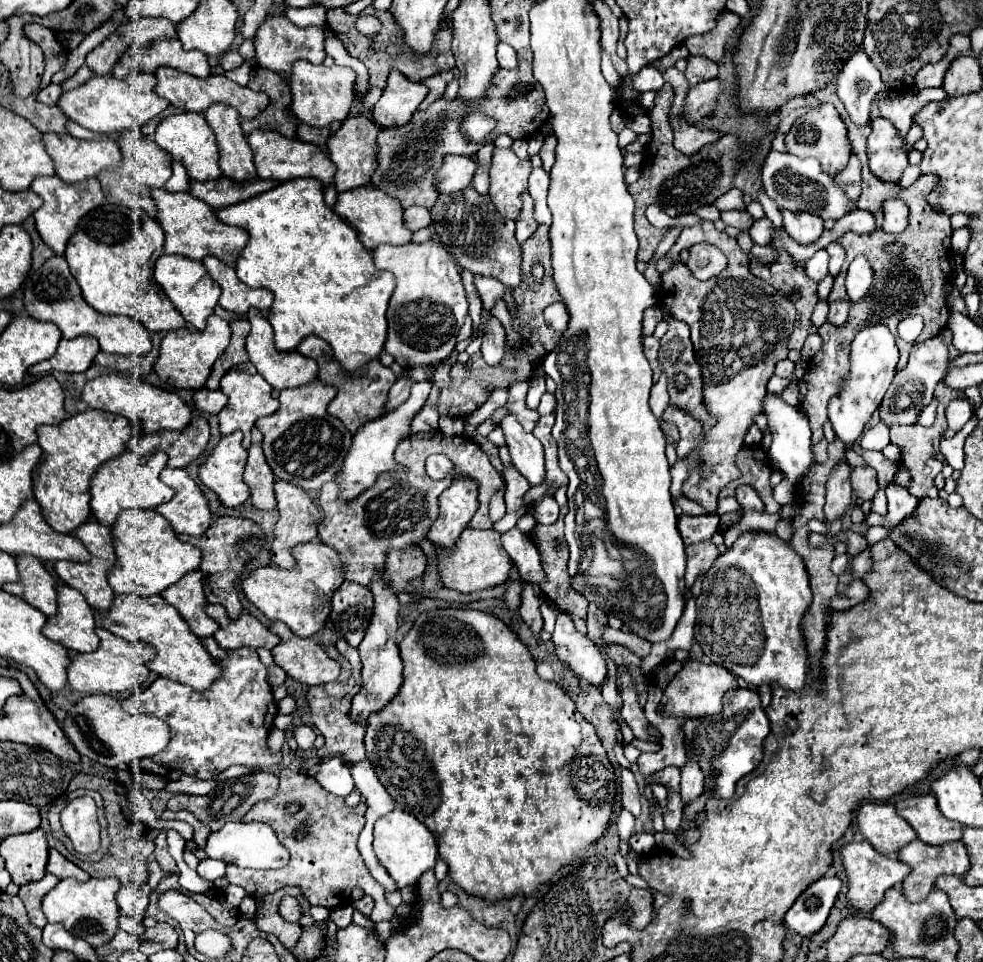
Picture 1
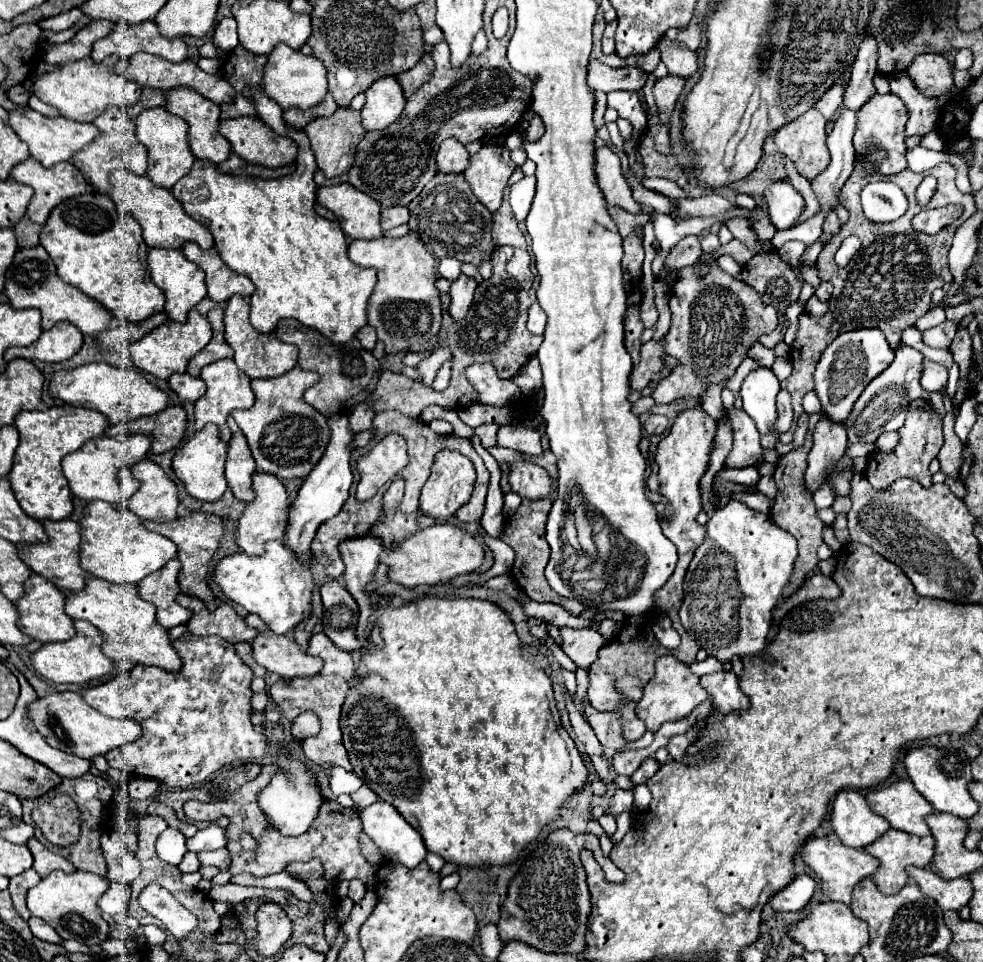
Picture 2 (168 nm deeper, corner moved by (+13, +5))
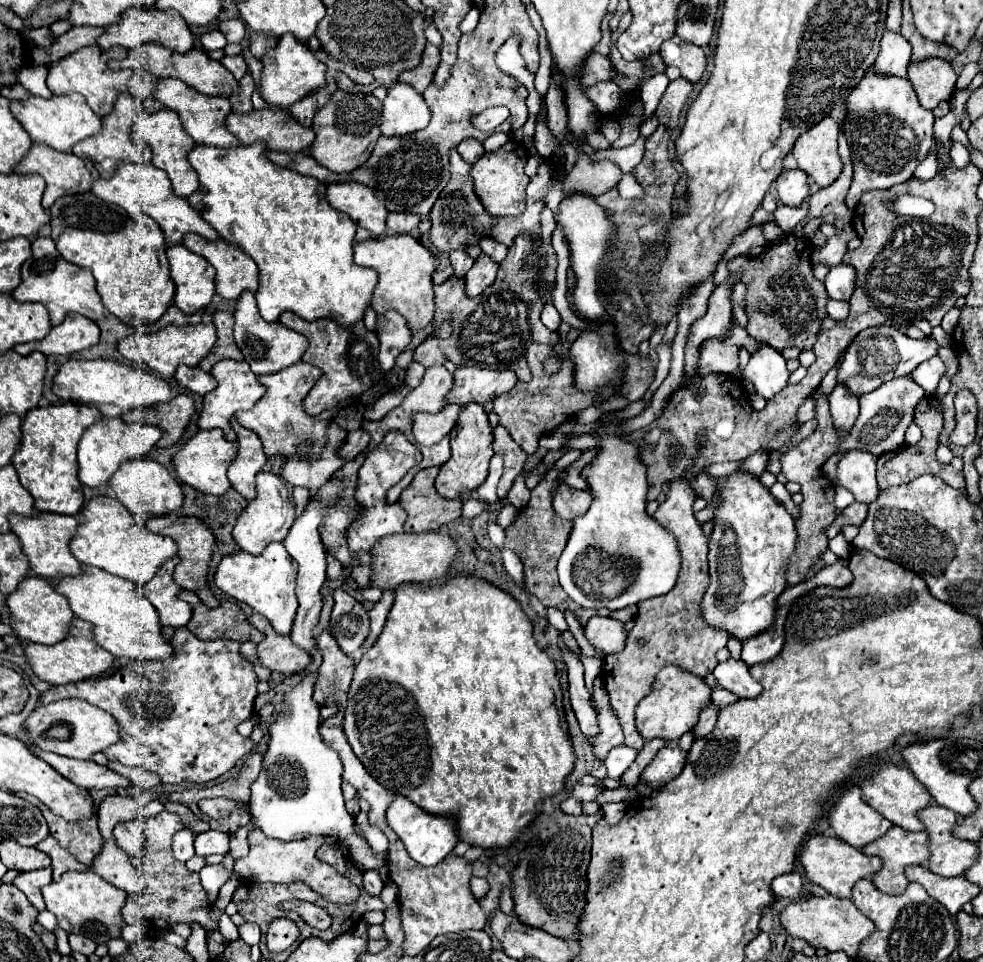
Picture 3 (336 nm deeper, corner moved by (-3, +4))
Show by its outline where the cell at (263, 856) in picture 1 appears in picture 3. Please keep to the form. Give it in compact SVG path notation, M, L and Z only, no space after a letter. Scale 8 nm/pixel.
M204 831L204 833L198 833L194 837L194 849L196 849L196 855L212 855L212 853L222 853L226 855L228 853L228 839L230 835L228 833L220 833L220 831Z

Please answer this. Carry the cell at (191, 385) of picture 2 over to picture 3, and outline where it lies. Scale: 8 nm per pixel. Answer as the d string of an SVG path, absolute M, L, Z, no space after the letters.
M178 365L174 379L184 387L190 389L192 393L206 395L208 391L216 389L216 379L210 373L204 373L198 367L188 367L188 365Z

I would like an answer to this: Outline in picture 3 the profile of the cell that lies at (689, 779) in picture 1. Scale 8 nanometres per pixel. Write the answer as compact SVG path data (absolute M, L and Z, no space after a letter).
M710 701L710 703L706 705L706 709L700 711L700 721L698 721L698 725L694 727L696 737L706 737L706 735L714 729L716 719L718 719L718 709L716 709L716 705L712 705L712 701Z

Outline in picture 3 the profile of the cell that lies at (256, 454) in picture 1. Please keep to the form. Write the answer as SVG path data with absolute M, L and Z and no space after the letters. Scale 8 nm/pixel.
M234 417L230 419L230 425L238 435L238 439L236 439L238 441L238 453L236 453L236 459L232 461L232 465L228 467L228 479L230 479L232 487L244 499L250 501L256 497L254 477L256 477L256 473L262 471L262 467L266 463L266 455L262 451L262 443L260 443L256 433L240 427Z

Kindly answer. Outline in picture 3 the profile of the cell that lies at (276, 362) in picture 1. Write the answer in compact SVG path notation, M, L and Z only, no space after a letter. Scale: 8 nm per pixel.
M244 291L240 295L240 299L236 303L234 319L236 319L234 341L236 341L238 349L242 351L242 355L244 355L244 361L250 365L250 369L256 375L274 373L274 371L280 371L284 367L290 367L290 365L298 363L302 359L302 353L308 347L308 341L300 333L296 333L296 331L280 325L280 321L274 321L274 323L264 321L260 317L258 309L256 309L256 299L254 299L252 291Z

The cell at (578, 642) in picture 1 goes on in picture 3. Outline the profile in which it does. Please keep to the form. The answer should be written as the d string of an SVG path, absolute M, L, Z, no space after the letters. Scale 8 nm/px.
M598 615L588 621L588 625L584 627L584 635L604 655L618 653L620 649L624 649L628 637L622 621L616 621L612 617L598 617Z

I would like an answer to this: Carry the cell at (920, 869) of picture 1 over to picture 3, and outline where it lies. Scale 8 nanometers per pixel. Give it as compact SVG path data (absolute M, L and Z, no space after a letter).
M892 827L892 829L888 829L888 833L884 837L878 837L876 841L872 841L872 845L868 845L868 847L864 845L862 853L876 855L882 859L882 869L872 875L872 883L876 885L876 889L880 889L882 893L888 893L888 895L898 895L898 893L904 893L904 889L908 885L904 869L908 865L926 865L926 861L928 861L928 835L924 831L910 833L900 827Z

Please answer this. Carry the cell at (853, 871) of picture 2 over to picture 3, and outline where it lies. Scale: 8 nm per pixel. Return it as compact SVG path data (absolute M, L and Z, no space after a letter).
M812 835L802 853L800 853L800 863L806 871L806 877L824 887L828 893L832 893L834 897L850 897L852 895L852 887L858 879L864 879L864 877L870 877L874 875L880 867L882 867L882 861L878 857L870 857L870 855L864 855L860 853L860 849L856 847L850 847L848 843L844 843L842 839L838 837L826 837L826 835Z

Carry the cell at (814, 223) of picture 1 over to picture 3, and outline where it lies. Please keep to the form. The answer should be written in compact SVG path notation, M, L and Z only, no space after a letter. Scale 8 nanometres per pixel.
M802 169L782 171L780 177L776 179L776 189L778 189L778 197L784 205L800 207L806 201L808 191L810 191L808 175Z

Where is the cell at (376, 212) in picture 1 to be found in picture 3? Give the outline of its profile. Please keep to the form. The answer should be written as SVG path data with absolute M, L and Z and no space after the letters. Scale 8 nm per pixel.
M356 181L332 183L326 187L326 199L334 209L350 215L358 227L368 229L374 237L384 233L388 211L380 205L368 185Z

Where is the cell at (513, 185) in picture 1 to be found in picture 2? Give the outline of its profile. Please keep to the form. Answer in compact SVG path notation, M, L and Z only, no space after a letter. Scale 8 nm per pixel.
M494 144L484 146L470 156L470 164L464 170L464 178L476 198L490 212L496 212L502 202L502 190L514 170L516 164L510 158L510 150L502 144Z

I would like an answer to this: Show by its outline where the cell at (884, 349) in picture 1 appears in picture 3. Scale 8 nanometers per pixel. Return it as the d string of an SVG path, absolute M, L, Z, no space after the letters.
M872 327L860 331L852 345L848 345L844 361L838 369L838 383L844 383L852 393L862 395L866 391L872 391L886 383L888 379L910 375L912 369L916 369L918 363L922 363L928 357L934 357L938 351L938 345L932 337L928 339L910 339L902 329L896 327Z

